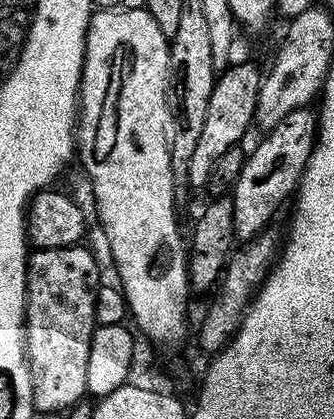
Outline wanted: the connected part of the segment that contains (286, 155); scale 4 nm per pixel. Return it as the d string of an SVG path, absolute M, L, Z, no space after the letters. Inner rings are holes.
M304 108L289 112L281 124L266 131L263 139L255 146L252 154L246 155L241 176L230 195L233 202L233 224L235 237L250 240L272 225L271 217L283 206L287 197L296 193L299 181L303 179L305 168L317 141L317 114L314 109Z

